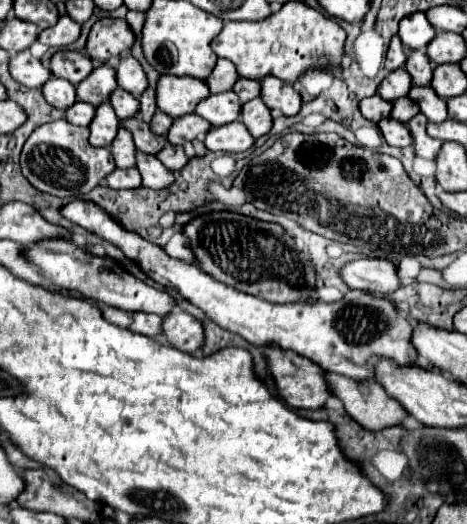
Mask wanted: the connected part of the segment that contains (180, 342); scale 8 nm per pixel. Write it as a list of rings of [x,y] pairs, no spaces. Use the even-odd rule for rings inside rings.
[[[172,309],[162,319],[162,337],[176,349],[184,353],[194,353],[204,343],[204,329],[198,319],[186,311]]]

